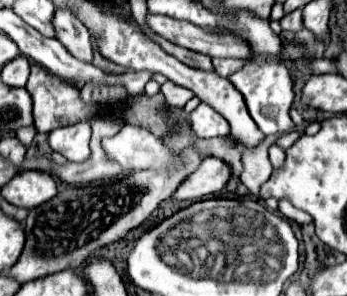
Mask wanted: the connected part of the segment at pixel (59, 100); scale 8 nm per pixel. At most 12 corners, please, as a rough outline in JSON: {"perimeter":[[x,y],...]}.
{"perimeter":[[38,63],[26,83],[34,127],[90,121],[98,103],[84,103],[78,87]]}

